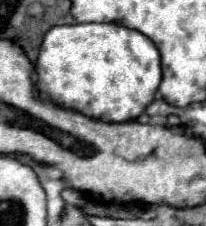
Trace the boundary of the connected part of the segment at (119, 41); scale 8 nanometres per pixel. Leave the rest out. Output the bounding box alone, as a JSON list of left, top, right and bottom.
[36,23,162,123]

